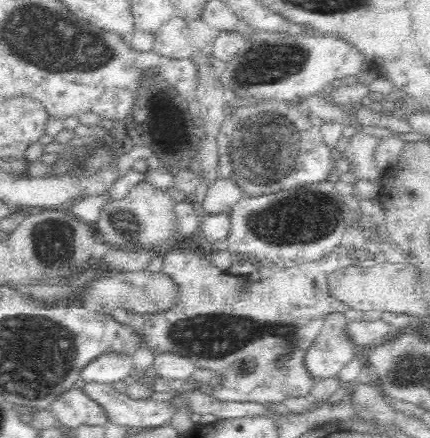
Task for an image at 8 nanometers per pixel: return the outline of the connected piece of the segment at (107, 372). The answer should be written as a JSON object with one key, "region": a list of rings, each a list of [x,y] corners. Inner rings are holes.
{"region":[[[105,354],[83,369],[82,378],[86,382],[113,384],[115,381],[126,380],[132,375],[132,367],[132,358],[129,356]]]}

